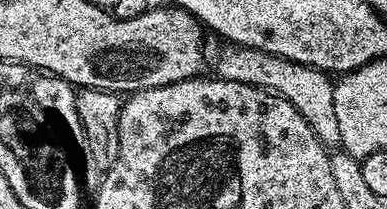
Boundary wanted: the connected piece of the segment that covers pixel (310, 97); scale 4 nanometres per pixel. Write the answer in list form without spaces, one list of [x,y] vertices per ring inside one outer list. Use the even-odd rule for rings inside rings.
[[[232,44],[224,47],[221,59],[217,62],[216,77],[226,78],[228,82],[251,84],[261,90],[270,90],[272,94],[280,94],[286,98],[296,110],[311,124],[317,134],[317,139],[324,142],[326,147],[340,147],[339,124],[335,117],[335,82],[323,70],[316,70],[314,66],[299,64],[295,60],[287,60],[283,56],[268,54],[262,50],[252,50],[246,46]]]

